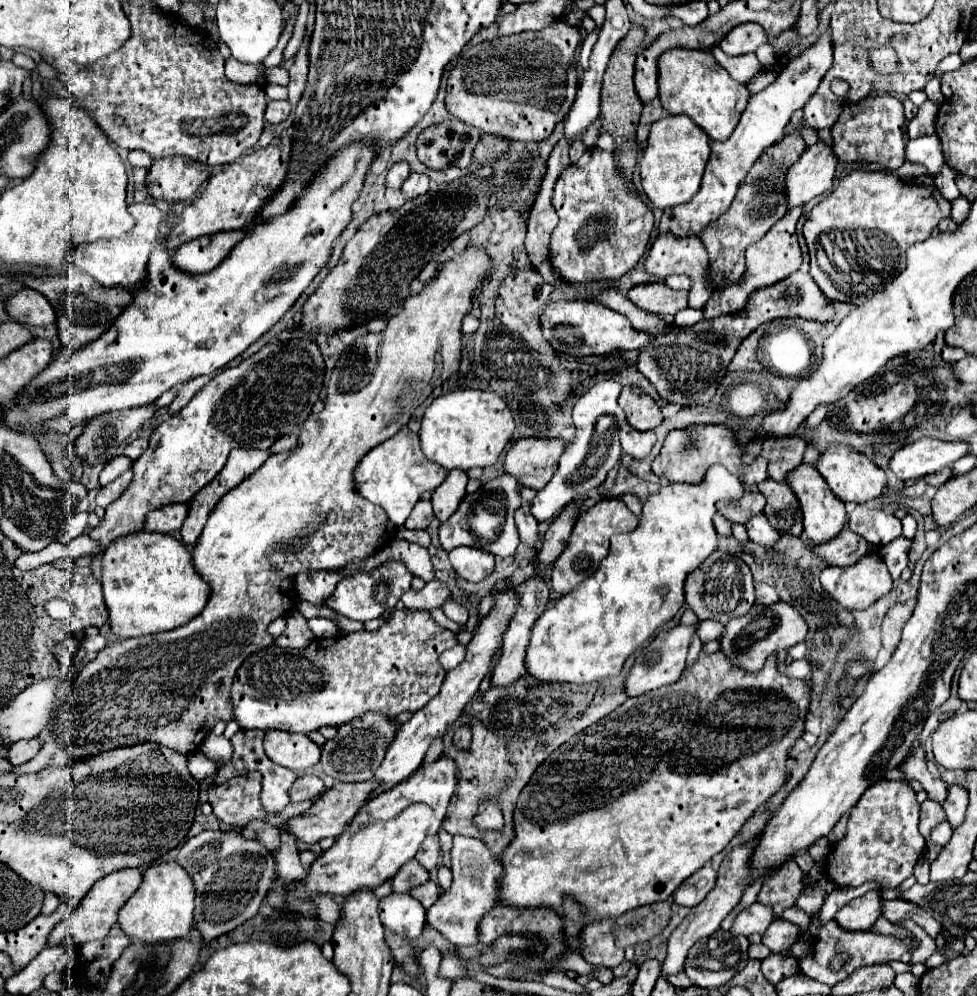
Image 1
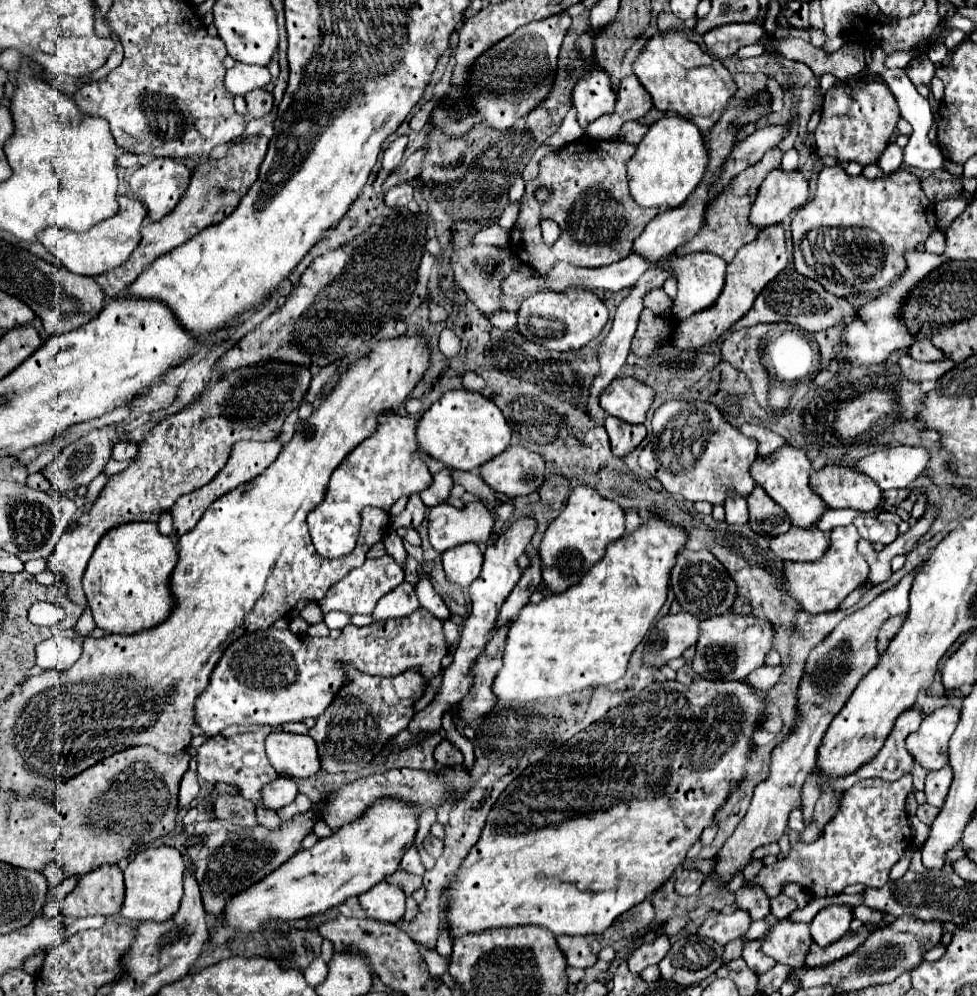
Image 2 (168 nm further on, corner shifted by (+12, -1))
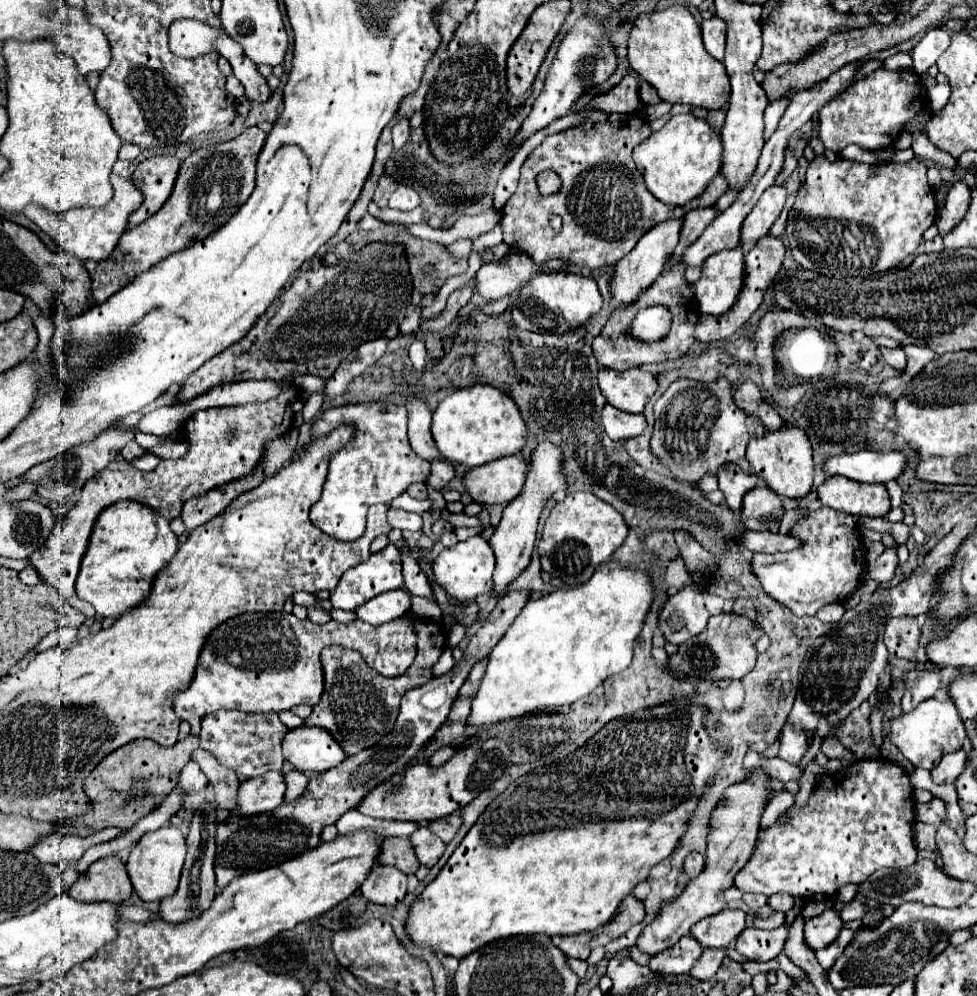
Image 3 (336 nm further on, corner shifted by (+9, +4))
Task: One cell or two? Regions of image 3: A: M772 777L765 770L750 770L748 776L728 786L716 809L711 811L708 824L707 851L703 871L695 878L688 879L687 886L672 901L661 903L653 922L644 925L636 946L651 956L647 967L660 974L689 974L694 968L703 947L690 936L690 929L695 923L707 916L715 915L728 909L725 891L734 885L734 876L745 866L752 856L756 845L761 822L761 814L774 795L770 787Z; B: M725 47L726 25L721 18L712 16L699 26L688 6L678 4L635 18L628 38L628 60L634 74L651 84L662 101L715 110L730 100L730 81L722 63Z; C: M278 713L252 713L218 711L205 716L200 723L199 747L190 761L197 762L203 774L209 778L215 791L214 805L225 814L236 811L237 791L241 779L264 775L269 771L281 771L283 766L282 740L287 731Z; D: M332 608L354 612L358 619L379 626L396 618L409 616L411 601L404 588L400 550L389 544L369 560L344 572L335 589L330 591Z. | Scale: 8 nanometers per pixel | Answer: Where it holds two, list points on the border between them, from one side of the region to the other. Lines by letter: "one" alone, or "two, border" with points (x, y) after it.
A: two, border (689, 935), (683, 935), (667, 949), (651, 956)
B: two, border (700, 26), (703, 46), (714, 58), (721, 62)
C: two, border (199, 747), (207, 750), (220, 763), (232, 769), (241, 778)
D: two, border (403, 587), (381, 592), (363, 602), (353, 611)

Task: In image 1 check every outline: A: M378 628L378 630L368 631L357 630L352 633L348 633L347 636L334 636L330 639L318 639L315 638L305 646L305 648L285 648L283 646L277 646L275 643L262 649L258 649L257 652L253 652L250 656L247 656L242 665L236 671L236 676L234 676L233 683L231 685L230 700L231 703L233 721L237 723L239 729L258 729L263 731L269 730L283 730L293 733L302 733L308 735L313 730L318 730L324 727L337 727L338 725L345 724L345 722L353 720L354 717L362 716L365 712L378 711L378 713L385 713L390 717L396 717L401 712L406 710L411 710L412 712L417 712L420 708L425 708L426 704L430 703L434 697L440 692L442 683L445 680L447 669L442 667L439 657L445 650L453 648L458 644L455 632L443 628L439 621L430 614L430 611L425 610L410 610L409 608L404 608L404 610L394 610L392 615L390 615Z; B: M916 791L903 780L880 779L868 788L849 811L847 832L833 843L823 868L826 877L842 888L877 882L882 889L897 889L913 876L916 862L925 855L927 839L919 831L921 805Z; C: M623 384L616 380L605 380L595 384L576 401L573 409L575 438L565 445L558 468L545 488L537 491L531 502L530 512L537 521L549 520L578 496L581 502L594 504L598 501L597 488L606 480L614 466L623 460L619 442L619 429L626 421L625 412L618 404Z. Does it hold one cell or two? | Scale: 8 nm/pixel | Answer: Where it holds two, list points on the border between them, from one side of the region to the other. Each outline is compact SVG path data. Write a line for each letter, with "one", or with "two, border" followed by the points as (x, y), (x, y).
A: one
B: one
C: one

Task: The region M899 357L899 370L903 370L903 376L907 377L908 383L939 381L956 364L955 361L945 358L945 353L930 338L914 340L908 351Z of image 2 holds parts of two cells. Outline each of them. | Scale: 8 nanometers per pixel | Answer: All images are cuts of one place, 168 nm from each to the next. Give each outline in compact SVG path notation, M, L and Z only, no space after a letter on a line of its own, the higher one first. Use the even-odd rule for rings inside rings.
M930 338L914 340L914 344L908 349L912 359L924 362L941 361L945 358L945 353L938 349Z
M903 352L899 357L899 370L903 370L903 376L907 377L908 383L920 384L923 381L939 381L956 364L955 361L947 358L934 362L918 361L912 359L907 352Z

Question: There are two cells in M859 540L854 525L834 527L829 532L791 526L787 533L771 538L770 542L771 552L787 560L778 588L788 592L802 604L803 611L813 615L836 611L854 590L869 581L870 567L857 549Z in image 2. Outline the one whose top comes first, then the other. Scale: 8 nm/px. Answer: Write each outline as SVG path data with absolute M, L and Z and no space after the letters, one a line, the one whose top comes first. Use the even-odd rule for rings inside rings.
M854 525L834 527L830 533L830 548L823 554L822 559L814 562L787 561L783 578L778 583L791 597L802 604L803 611L813 615L833 612L840 608L852 592L865 585L870 575L870 567L857 549L860 540L858 530Z
M791 526L787 533L771 538L770 550L782 560L814 562L830 548L830 533L816 527Z

